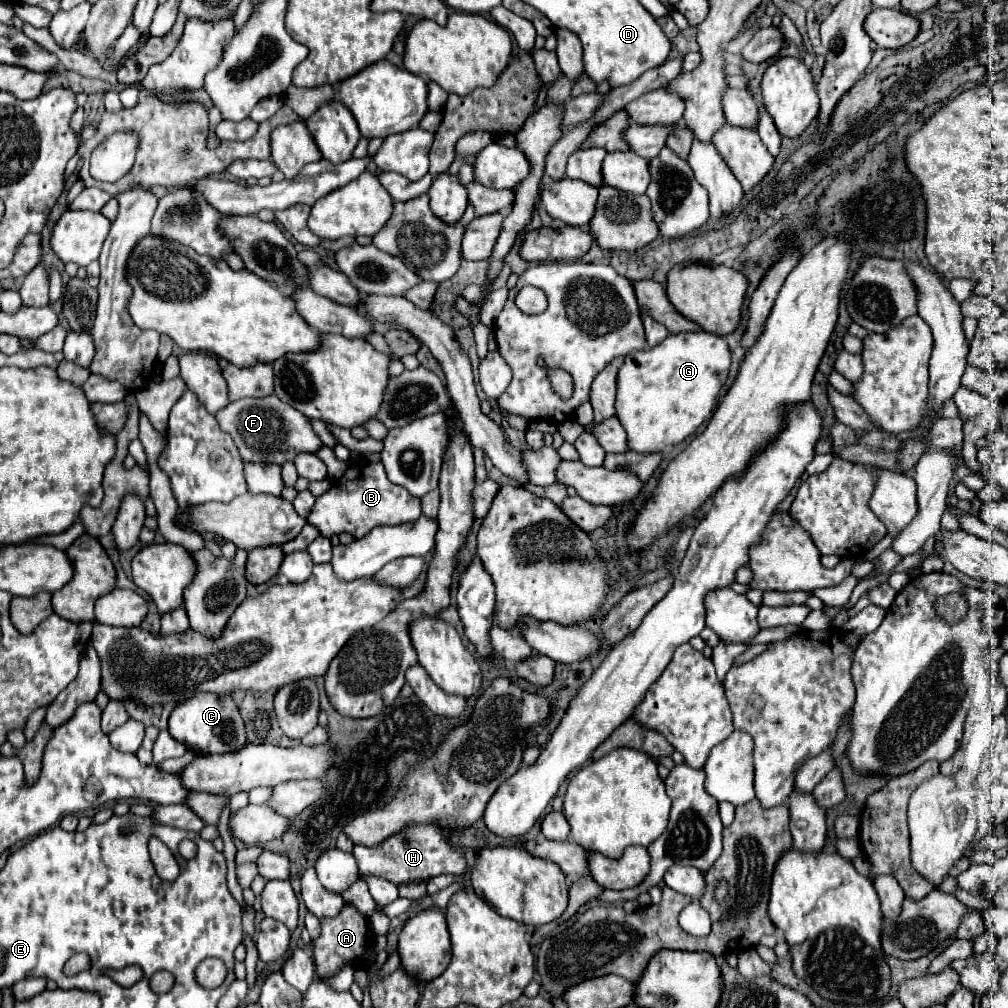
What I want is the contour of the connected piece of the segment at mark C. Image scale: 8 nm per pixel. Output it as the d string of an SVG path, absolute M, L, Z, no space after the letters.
M197 692L197 696L177 704L169 716L169 734L197 754L235 752L247 744L243 718L237 704L229 696L217 696L211 692Z

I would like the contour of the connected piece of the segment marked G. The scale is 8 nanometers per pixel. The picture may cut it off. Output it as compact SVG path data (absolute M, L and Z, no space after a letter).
M697 330L683 334L669 334L661 344L649 350L633 352L625 358L625 364L617 376L617 418L621 420L629 448L637 452L661 452L665 446L683 442L693 434L707 418L711 418L713 408L719 402L719 392L729 376L731 350L723 336Z

